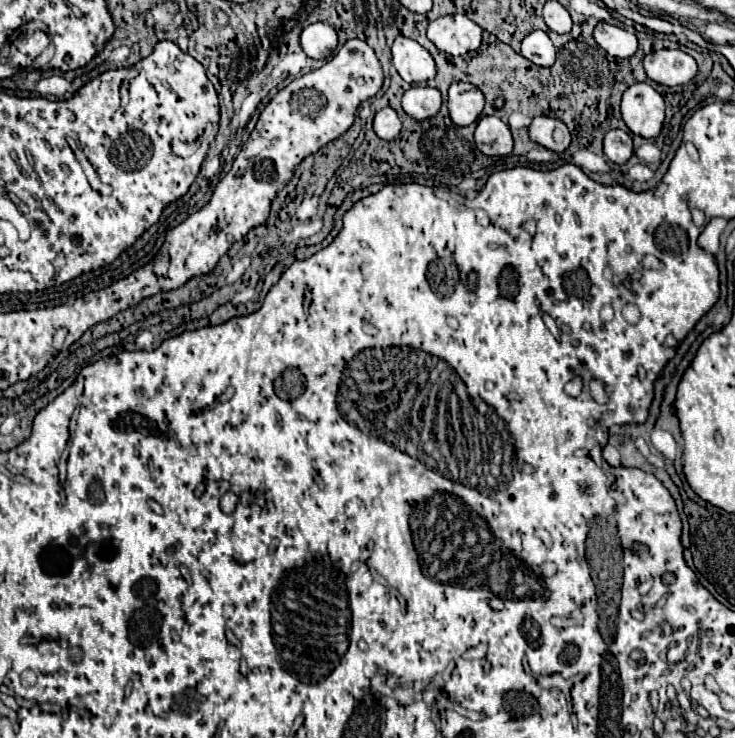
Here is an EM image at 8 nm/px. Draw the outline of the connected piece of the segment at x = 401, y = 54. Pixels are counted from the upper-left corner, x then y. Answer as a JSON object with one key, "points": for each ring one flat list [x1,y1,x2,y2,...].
{"points":[[397,36,393,42,393,66,409,84,425,84,435,78,435,62,431,54,411,38]]}

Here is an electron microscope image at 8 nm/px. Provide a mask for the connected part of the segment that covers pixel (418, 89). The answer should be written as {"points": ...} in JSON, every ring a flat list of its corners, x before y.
{"points":[[413,86,403,94,403,110,415,120,425,120,441,108,441,92,429,86]]}

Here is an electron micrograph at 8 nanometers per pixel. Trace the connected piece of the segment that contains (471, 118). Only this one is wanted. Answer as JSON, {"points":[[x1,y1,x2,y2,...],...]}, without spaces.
{"points":[[455,82,449,88,449,116,455,126,469,126,473,124,485,106,485,98,479,88,465,82]]}

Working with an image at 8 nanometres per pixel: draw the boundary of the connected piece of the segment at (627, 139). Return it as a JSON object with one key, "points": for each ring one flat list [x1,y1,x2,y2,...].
{"points":[[609,130,603,140,605,156,615,164,625,164,633,156,633,140,625,130]]}

